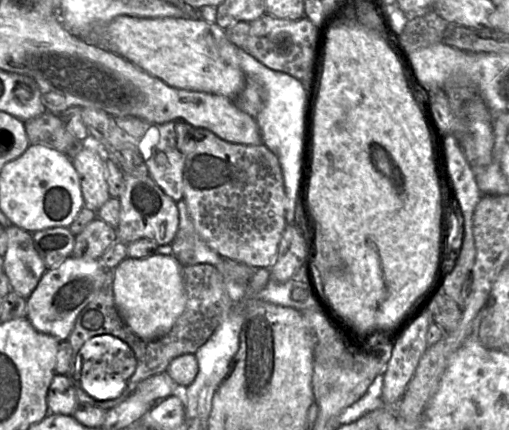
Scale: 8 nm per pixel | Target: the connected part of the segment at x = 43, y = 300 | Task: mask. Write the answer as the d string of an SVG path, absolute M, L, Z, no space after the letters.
M67 257L59 265L46 270L27 299L27 318L38 332L65 341L71 334L82 309L90 302L103 281L105 268L98 259Z

